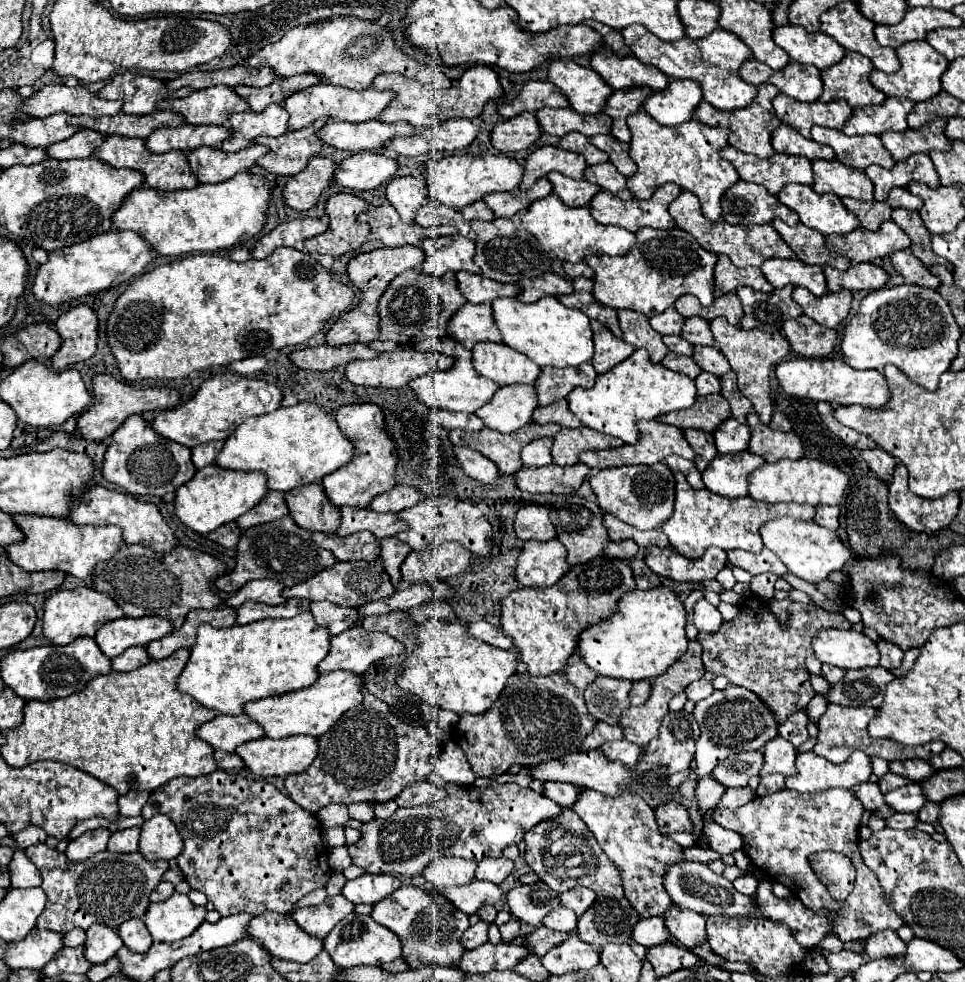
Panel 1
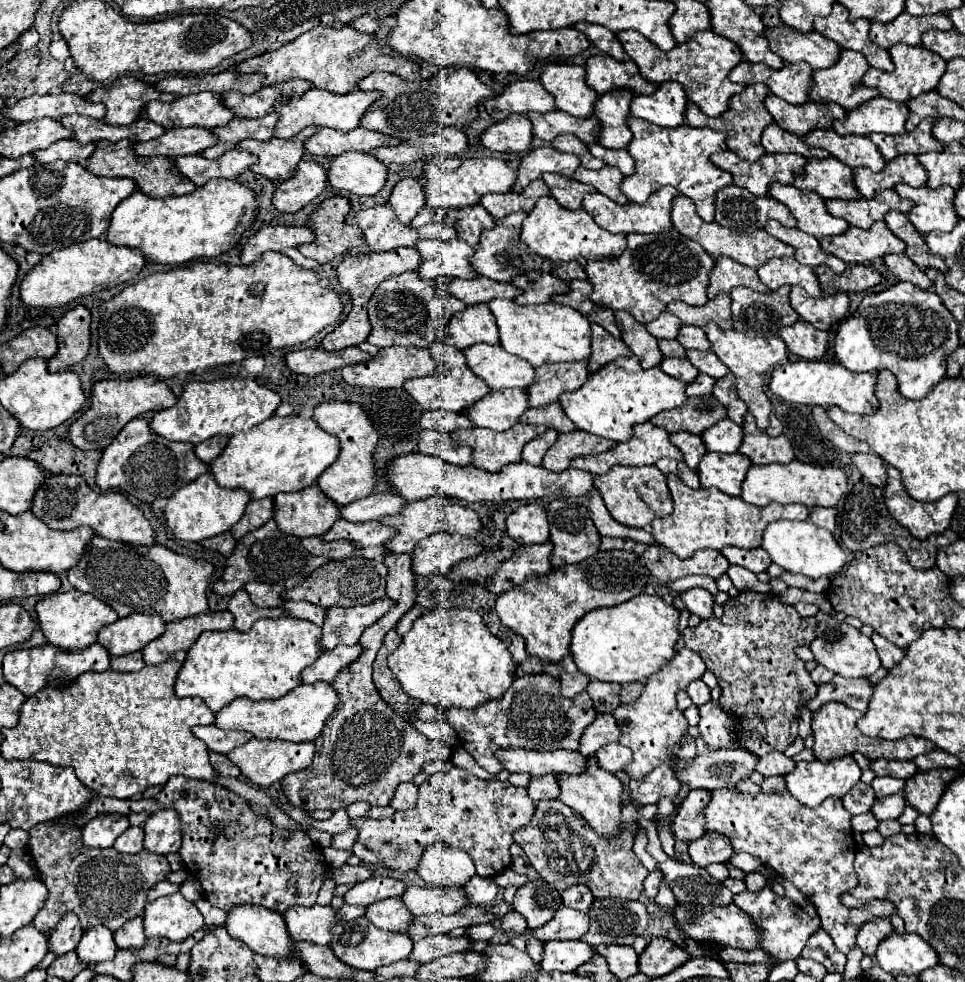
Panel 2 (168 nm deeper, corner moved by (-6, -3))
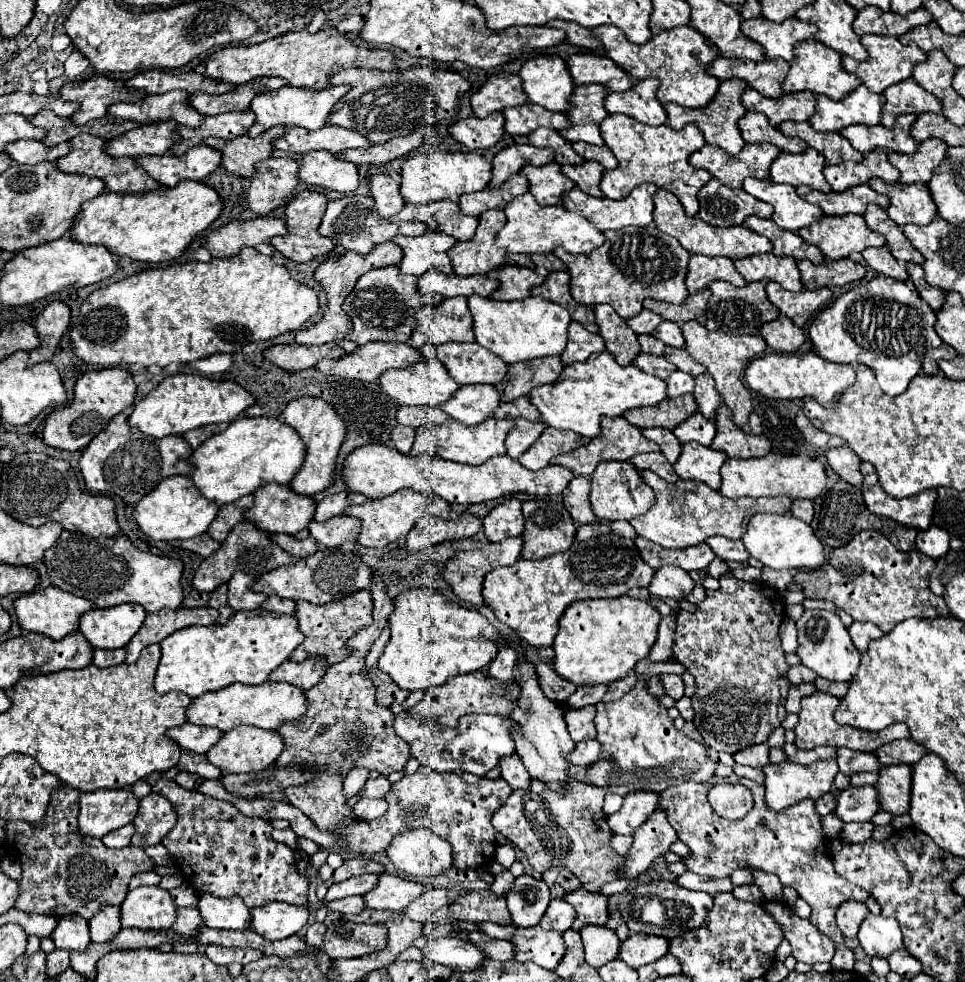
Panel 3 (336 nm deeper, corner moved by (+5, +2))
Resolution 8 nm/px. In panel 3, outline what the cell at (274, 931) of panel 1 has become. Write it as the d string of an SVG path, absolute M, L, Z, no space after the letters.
M205 893L199 897L199 911L203 915L205 925L213 929L251 929L251 913L245 901L241 901L241 897L225 899Z

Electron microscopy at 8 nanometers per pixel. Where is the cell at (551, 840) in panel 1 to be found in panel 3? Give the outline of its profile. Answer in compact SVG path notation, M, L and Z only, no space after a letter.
M533 779L529 789L511 793L509 801L493 815L493 827L527 855L531 867L539 875L559 865L569 869L587 891L599 893L603 883L621 877L627 859L611 847L615 831L609 827L603 811L605 791L577 779L569 781L569 785L569 793L559 795Z

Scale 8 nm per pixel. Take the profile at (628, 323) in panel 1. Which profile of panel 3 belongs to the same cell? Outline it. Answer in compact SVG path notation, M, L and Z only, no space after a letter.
M597 305L595 321L599 325L599 335L605 339L607 351L615 355L619 365L631 365L641 353L641 345L625 319L617 317L611 305Z

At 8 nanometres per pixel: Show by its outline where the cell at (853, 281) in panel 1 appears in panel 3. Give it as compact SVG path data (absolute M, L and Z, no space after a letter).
M851 259L825 261L821 265L813 265L811 261L801 261L799 271L801 271L801 281L807 289L833 287L833 285L841 287L865 277L865 267Z

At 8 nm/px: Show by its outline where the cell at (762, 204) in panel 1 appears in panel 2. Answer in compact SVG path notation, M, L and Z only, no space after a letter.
M726 186L716 194L716 222L734 232L756 232L774 218L786 228L794 228L796 220L790 210L770 196L754 196L744 188Z

